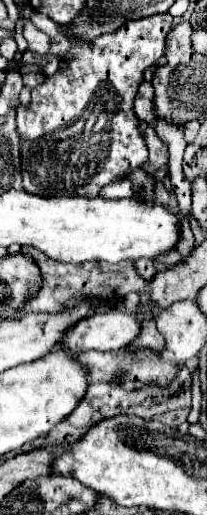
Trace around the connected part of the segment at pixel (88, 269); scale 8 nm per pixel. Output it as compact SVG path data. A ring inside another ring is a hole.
M34 252L32 258L42 268L42 290L38 292L38 296L30 302L30 306L22 314L26 314L26 312L56 312L56 310L64 308L64 304L70 298L102 296L102 292L114 292L116 288L118 288L118 300L120 300L130 292L140 294L148 286L148 282L142 280L140 274L136 272L136 266L134 266L132 260L120 262L118 266L110 266L110 264L104 264L104 262L86 262L84 266L74 266L74 264L54 262L40 252Z

